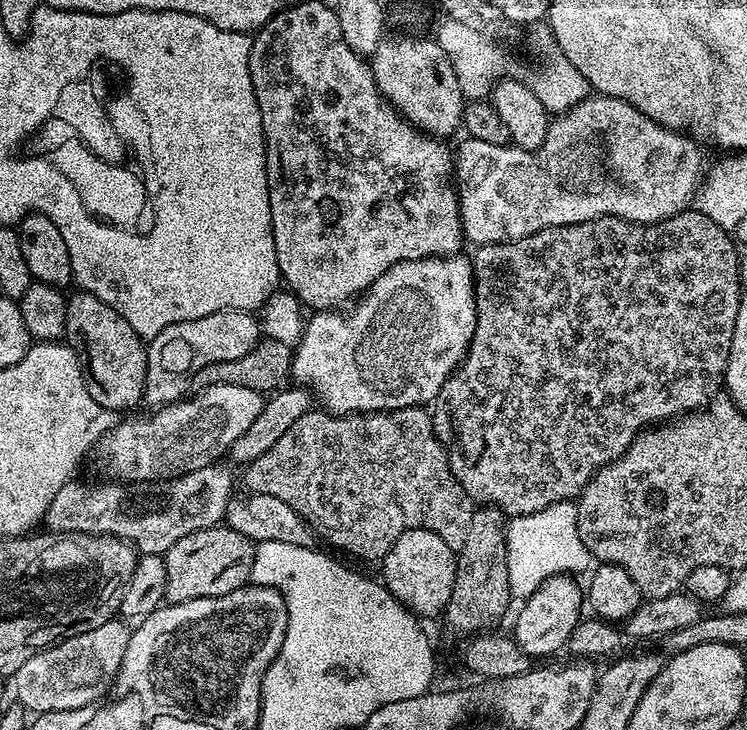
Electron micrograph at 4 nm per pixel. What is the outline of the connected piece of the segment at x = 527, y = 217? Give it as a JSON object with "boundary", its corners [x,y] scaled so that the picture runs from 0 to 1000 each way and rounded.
{"boundary":[[[788,129],[784,136],[774,140],[759,153],[748,155],[735,168],[734,182],[726,200],[712,208],[703,203],[689,201],[684,196],[656,200],[656,195],[640,195],[631,189],[621,189],[621,193],[613,200],[609,199],[608,203],[608,251],[610,268],[616,273],[616,303],[621,311],[621,327],[628,336],[632,333],[632,337],[675,334],[680,329],[692,329],[693,326],[704,326],[710,321],[720,321],[720,315],[772,307],[774,304],[790,304],[802,296],[826,296],[850,307],[880,307],[917,289],[928,278],[932,259],[936,258],[937,248],[941,247],[945,234],[941,205],[944,207],[928,188],[912,184],[898,175],[888,175],[881,167],[865,162],[865,156],[859,156],[859,151],[843,145],[843,140],[802,129]]]}

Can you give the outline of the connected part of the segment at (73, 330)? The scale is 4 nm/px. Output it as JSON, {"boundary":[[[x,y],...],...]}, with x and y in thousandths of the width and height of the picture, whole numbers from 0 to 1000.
{"boundary":[[[102,397],[98,405],[90,407],[88,452],[86,460],[91,475],[98,477],[112,504],[115,534],[131,556],[159,562],[177,559],[193,545],[193,525],[198,505],[198,478],[187,459],[142,414],[126,403]]]}

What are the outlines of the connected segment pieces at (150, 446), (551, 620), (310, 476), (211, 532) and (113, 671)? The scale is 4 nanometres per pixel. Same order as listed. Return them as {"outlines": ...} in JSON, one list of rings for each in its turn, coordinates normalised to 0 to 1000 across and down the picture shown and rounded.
{"outlines":[[[[281,529],[257,541],[207,560],[198,567],[203,570],[162,574],[149,592],[141,595],[126,615],[145,651],[141,653],[161,660],[202,660],[232,658],[244,649],[270,644],[290,634],[295,623],[299,619],[301,623],[311,608],[329,595],[356,552],[349,538],[329,534],[329,529]]],[[[764,788],[743,789],[731,797],[708,822],[695,829],[696,840],[691,844],[691,866],[688,875],[691,884],[701,892],[705,899],[722,901],[722,899],[739,899],[748,888],[759,884],[768,858],[779,848],[776,832],[780,834],[784,827],[784,816],[770,800]]],[[[572,558],[539,559],[526,564],[490,564],[469,570],[452,570],[438,562],[423,563],[414,562],[410,567],[404,567],[404,573],[399,573],[399,578],[394,578],[394,584],[388,584],[388,589],[383,589],[383,595],[378,595],[378,600],[372,600],[372,605],[367,605],[367,611],[361,611],[361,616],[356,616],[356,622],[351,622],[351,627],[340,627],[340,633],[325,642],[327,663],[332,667],[328,670],[333,675],[363,677],[365,682],[373,682],[376,688],[383,688],[418,722],[419,729],[430,741],[435,740],[436,744],[446,745],[447,749],[456,751],[458,755],[467,756],[469,760],[478,762],[482,767],[513,768],[522,748],[527,748],[527,742],[533,742],[533,737],[538,732],[544,732],[544,726],[556,723],[576,726],[581,732],[586,732],[586,737],[592,737],[592,742],[597,742],[597,748],[602,748],[606,753],[616,752],[618,742],[624,742],[624,730],[629,726],[635,688],[627,681],[624,671],[618,671],[618,666],[602,644],[600,625],[581,595],[578,566]]],[[[304,721],[260,726],[249,737],[238,737],[228,753],[217,758],[222,770],[222,814],[226,827],[254,825],[260,819],[281,819],[308,814],[336,796],[343,745],[329,732]]],[[[151,847],[126,863],[115,863],[103,871],[88,871],[67,888],[44,892],[43,899],[29,907],[29,912],[24,912],[21,925],[15,927],[13,937],[21,941],[20,958],[28,970],[43,978],[123,970],[141,958],[139,947],[143,945],[145,936],[149,938],[154,933],[175,874],[173,856],[165,848]]]]}

